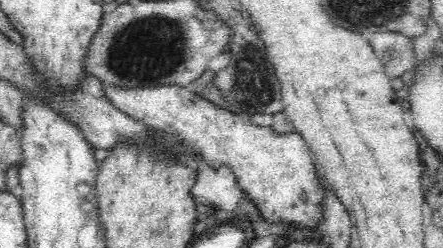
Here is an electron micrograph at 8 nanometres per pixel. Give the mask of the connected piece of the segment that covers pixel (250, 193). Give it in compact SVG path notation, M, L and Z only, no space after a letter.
M102 83L102 90L104 96L108 99L108 102L115 108L121 111L121 113L127 114L129 117L136 119L137 121L143 123L145 126L153 126L157 130L165 132L165 135L171 138L179 138L183 140L185 144L192 147L193 150L199 151L202 157L202 161L205 161L205 166L229 166L233 170L235 179L238 183L238 187L243 191L243 195L247 195L249 199L253 199L253 202L257 203L257 208L259 208L260 216L263 216L265 220L271 219L271 222L281 222L284 223L283 230L288 229L288 226L293 225L297 229L315 229L319 227L320 219L322 215L320 214L320 189L318 189L318 179L319 174L317 174L317 168L315 168L315 163L311 157L311 150L308 144L304 142L302 136L299 133L291 132L287 134L277 133L271 126L255 126L251 124L250 121L243 121L241 115L236 113L231 113L225 108L216 107L213 104L213 99L211 102L206 99L206 96L198 95L192 87L180 86L174 83L170 84L157 84L154 86L133 86L133 87L121 87L113 83Z

